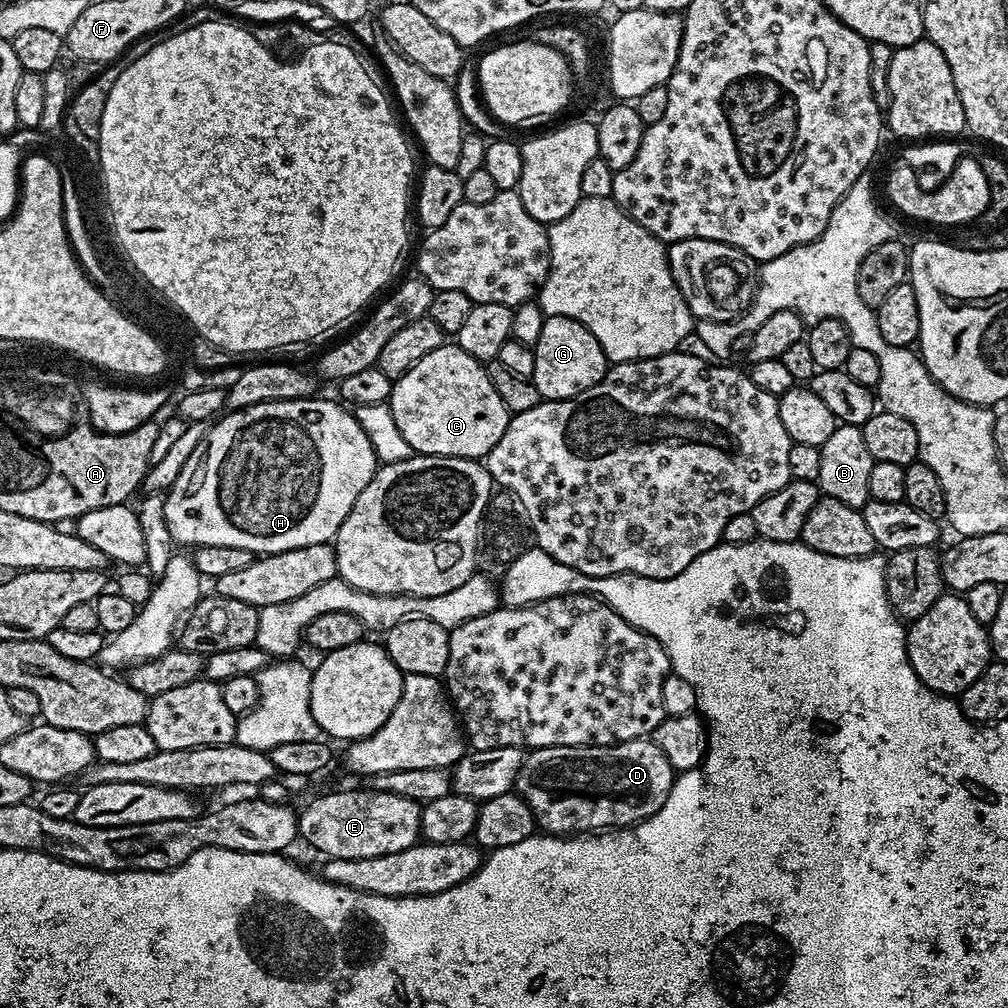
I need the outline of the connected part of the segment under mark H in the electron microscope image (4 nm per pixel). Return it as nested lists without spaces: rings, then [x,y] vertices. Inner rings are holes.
[[[309,398],[307,400],[283,400],[282,402],[258,402],[258,406],[246,406],[228,410],[213,423],[216,424],[205,431],[202,442],[194,446],[194,454],[186,458],[186,466],[178,474],[174,486],[166,493],[166,522],[170,526],[170,534],[177,545],[192,544],[191,546],[238,546],[242,550],[250,550],[254,554],[271,554],[285,552],[302,546],[327,544],[335,537],[342,522],[350,514],[358,494],[366,490],[366,486],[376,474],[378,461],[370,446],[370,438],[366,430],[362,430],[355,415],[343,403],[332,400]]]

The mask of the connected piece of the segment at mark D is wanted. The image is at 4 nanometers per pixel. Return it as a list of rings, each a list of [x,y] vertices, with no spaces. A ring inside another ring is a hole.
[[[641,738],[639,740],[627,740],[621,744],[583,744],[575,748],[574,746],[558,746],[557,748],[537,748],[529,751],[524,757],[524,765],[518,770],[516,775],[515,791],[530,806],[536,823],[545,833],[553,836],[571,836],[573,834],[592,834],[597,830],[611,830],[614,828],[626,828],[629,824],[637,824],[643,820],[648,820],[650,814],[654,814],[666,802],[666,798],[672,789],[674,770],[670,762],[666,762],[666,754],[658,750],[658,746],[651,738]]]

